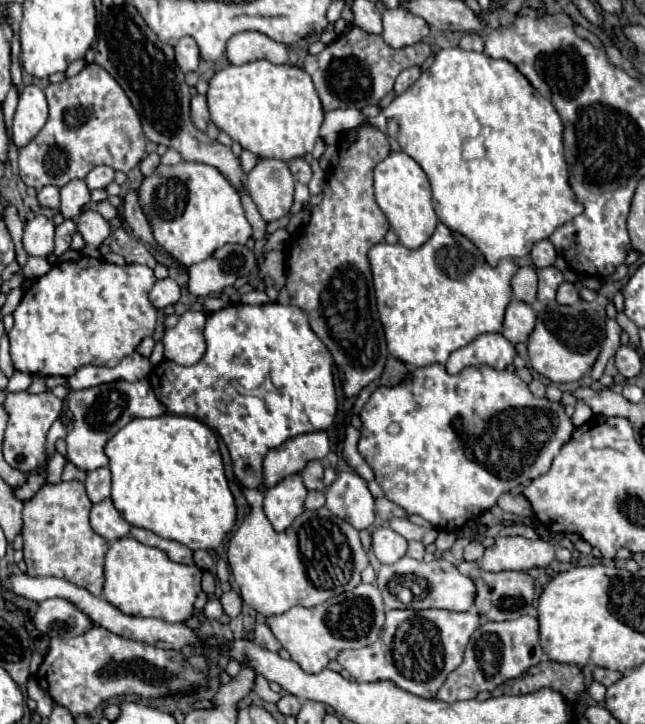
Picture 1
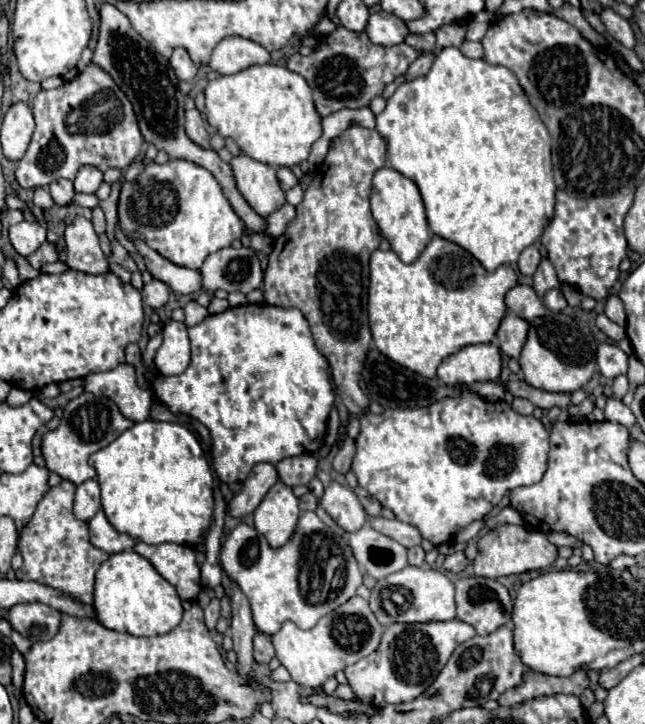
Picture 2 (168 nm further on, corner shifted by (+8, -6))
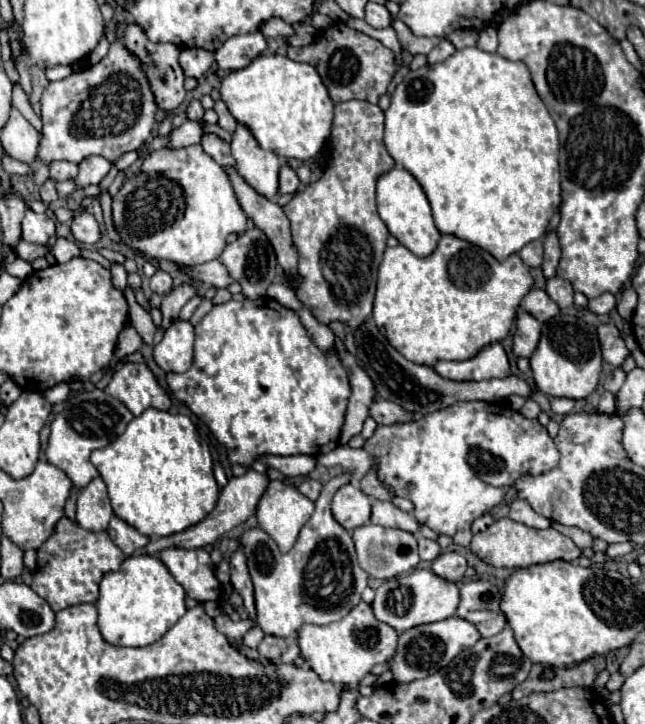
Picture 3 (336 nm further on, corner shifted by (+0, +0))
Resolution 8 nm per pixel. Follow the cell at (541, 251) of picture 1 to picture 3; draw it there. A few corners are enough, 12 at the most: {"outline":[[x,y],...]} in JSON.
{"outline":[[543,240],[529,242],[519,256],[527,266],[541,266]]}

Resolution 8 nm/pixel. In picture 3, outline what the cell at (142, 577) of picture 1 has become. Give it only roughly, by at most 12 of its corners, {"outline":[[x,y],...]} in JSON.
{"outline":[[151,554],[99,584],[99,628],[149,646],[185,614],[185,590]]}

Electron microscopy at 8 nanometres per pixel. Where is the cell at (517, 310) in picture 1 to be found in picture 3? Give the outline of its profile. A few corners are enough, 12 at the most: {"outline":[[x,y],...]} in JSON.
{"outline":[[517,312],[513,354],[529,358],[537,348],[541,324]]}

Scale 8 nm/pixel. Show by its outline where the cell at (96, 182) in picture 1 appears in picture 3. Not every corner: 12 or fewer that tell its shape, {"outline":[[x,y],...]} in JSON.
{"outline":[[103,156],[79,164],[77,186],[99,184],[111,164]]}

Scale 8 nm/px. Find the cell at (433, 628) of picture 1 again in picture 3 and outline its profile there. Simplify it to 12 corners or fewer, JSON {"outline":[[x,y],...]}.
{"outline":[[459,616],[401,632],[393,682],[439,672],[479,630]]}

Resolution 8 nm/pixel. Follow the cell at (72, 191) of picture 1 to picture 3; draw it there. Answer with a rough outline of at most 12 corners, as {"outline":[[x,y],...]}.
{"outline":[[51,162],[51,180],[75,180],[77,164]]}

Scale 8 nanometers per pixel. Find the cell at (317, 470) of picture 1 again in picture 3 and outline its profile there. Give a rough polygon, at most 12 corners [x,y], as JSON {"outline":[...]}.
{"outline":[[267,456],[285,476],[307,476],[315,468],[317,458],[305,456]]}

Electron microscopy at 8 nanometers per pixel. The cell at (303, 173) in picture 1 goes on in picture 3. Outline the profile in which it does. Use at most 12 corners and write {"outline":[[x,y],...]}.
{"outline":[[291,166],[279,170],[279,194],[293,194],[299,178]]}

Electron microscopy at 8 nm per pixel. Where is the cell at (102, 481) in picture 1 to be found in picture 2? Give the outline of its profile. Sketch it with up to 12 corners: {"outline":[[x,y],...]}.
{"outline":[[87,480],[77,486],[73,514],[91,520],[101,510],[99,484]]}

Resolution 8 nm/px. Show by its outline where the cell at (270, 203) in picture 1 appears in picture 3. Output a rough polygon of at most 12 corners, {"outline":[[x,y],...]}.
{"outline":[[241,124],[233,134],[235,168],[261,196],[279,190],[281,160]]}

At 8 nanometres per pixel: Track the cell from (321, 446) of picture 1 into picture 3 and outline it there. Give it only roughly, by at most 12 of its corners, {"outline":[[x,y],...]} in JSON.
{"outline":[[249,468],[221,488],[203,522],[151,540],[167,546],[203,548],[255,514],[269,476]]}

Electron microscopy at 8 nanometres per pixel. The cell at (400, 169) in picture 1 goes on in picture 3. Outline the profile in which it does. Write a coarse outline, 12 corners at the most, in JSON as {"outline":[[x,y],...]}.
{"outline":[[411,172],[377,180],[389,232],[415,256],[441,238],[427,196]]}

